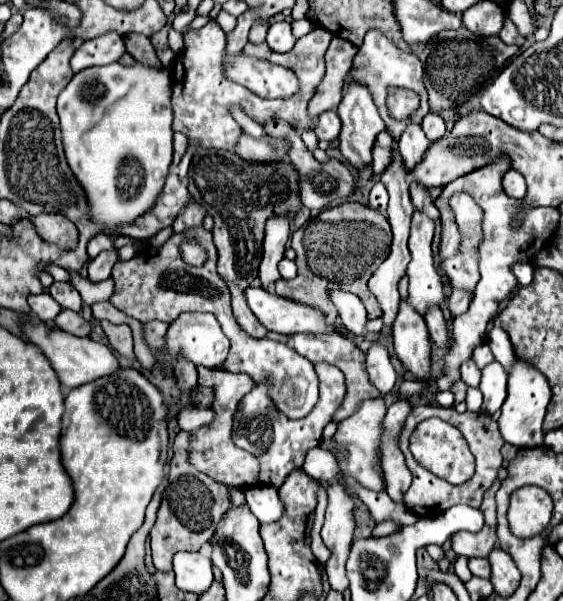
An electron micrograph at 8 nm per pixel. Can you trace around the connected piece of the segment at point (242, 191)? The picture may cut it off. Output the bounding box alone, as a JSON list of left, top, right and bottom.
[188,147,302,339]

